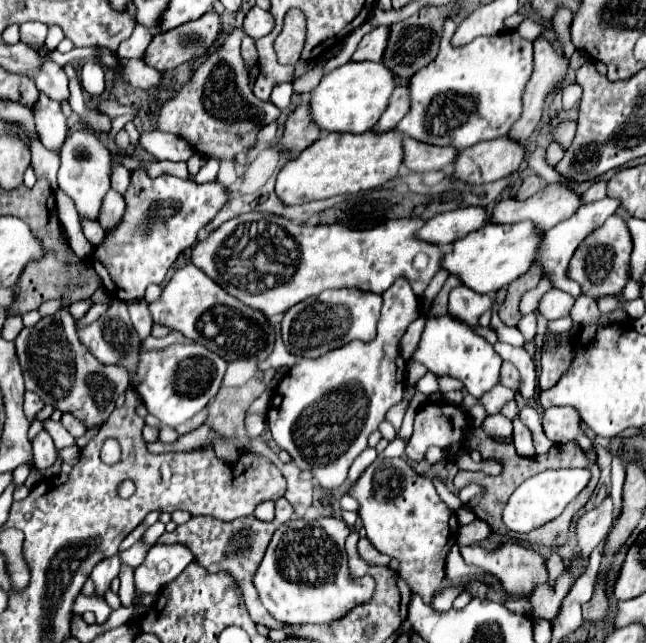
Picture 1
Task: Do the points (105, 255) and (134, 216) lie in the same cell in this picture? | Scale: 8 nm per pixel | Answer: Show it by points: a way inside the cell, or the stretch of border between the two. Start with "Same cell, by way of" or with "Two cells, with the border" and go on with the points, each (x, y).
Same cell, by way of (119, 239)

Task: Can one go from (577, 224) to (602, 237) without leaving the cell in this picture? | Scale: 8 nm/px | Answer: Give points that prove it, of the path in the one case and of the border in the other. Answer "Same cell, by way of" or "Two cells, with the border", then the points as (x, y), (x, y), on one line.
Two cells, with the border (582, 294), (579, 283), (575, 282), (568, 275), (571, 258), (579, 244), (593, 230), (600, 228), (609, 216), (615, 213)

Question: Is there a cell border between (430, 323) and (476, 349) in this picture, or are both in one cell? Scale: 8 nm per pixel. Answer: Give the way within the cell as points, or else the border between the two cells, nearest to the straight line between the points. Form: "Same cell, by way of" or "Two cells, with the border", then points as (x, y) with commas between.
Same cell, by way of (475, 343)

